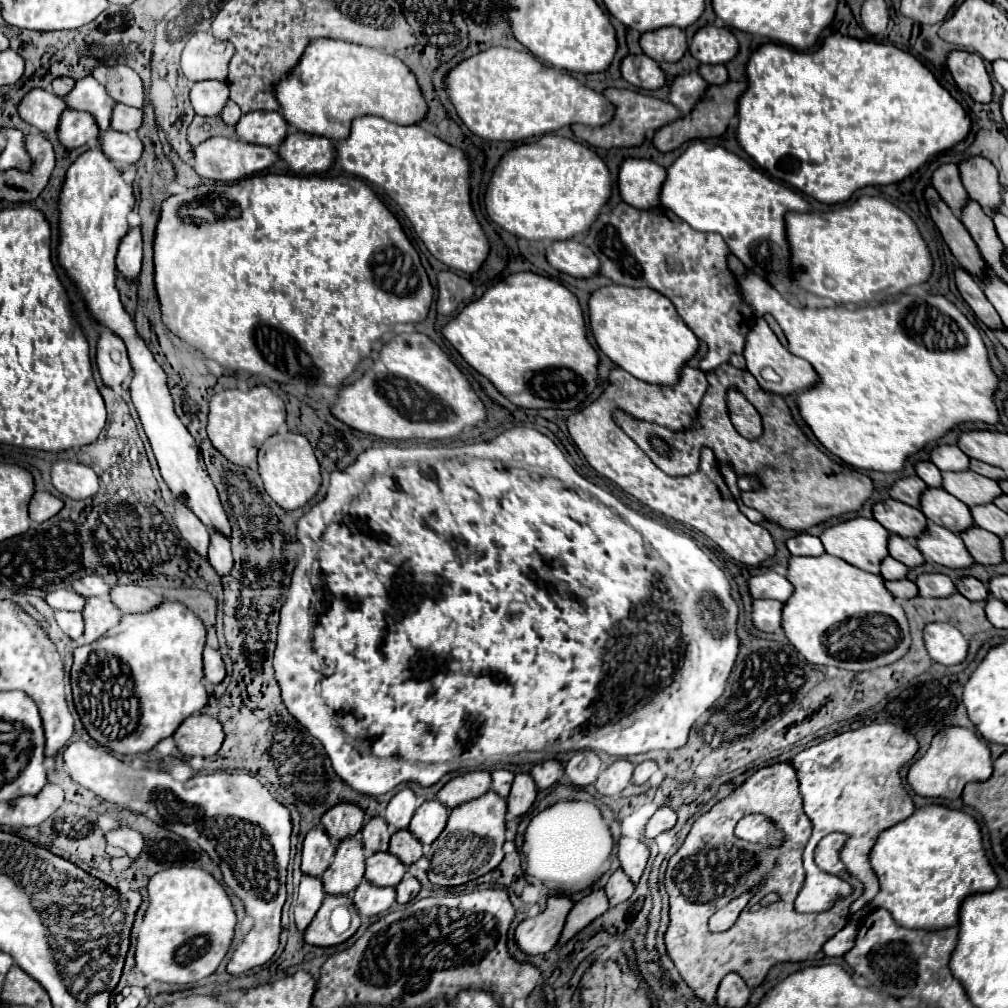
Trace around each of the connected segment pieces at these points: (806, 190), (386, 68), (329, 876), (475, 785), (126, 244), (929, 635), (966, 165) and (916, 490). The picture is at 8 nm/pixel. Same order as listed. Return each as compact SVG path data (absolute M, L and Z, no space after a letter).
M840 33L828 35L816 51L794 51L794 49L788 49L784 45L774 45L774 43L766 43L762 47L758 47L746 63L746 81L748 81L748 87L738 99L736 139L738 139L740 147L754 159L754 163L762 171L766 171L774 179L784 181L786 185L802 191L804 195L808 195L820 203L828 203L828 205L848 201L856 189L866 187L866 185L888 185L888 183L902 181L904 177L914 173L918 167L922 167L932 155L936 155L944 149L950 149L952 145L962 141L970 131L968 113L962 109L962 105L956 99L950 97L950 93L946 89L940 87L940 83L936 81L932 71L928 71L918 59L914 59L910 53L904 53L892 45L860 41L854 37L840 35Z
M314 39L298 65L274 85L272 93L290 127L330 141L344 139L350 121L360 115L376 115L398 125L414 125L426 115L426 101L416 77L400 59L338 39Z
M346 837L346 841L340 841L334 853L334 861L330 863L330 869L322 873L326 893L352 893L364 877L364 859L366 853L358 837Z
M468 771L454 779L450 779L436 795L440 803L446 807L456 807L466 801L472 801L484 795L490 789L490 773L488 771Z
M134 227L126 233L118 247L116 255L116 271L124 281L134 281L140 273L142 265L142 235L140 227Z
M932 623L924 625L924 649L936 663L956 665L964 661L968 641L966 637L948 623Z
M970 157L958 163L960 179L968 195L978 201L982 207L998 209L1000 207L1000 183L998 171L986 157Z
M902 477L898 481L892 483L890 487L890 497L896 499L896 501L902 501L906 505L912 505L912 507L918 507L918 499L920 499L920 493L926 489L926 483L920 481L918 477Z

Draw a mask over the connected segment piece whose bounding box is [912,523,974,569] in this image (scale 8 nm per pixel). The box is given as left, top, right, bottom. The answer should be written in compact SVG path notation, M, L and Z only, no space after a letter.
M930 523L930 529L926 529L922 537L912 539L912 543L926 559L944 567L960 569L960 567L968 567L974 563L974 559L964 549L960 537L934 523Z

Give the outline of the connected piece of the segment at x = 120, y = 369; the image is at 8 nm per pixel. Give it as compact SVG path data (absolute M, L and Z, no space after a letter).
M108 331L100 333L100 339L96 343L96 365L102 377L102 383L110 389L120 387L122 381L130 377L132 369L126 357L126 347L120 337Z

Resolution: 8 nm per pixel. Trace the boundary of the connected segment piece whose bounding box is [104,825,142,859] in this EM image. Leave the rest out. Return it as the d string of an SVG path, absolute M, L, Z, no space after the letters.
M118 827L114 831L104 831L106 843L108 845L116 845L120 849L124 849L128 853L128 857L138 857L138 853L142 851L142 835L136 833L130 827Z

